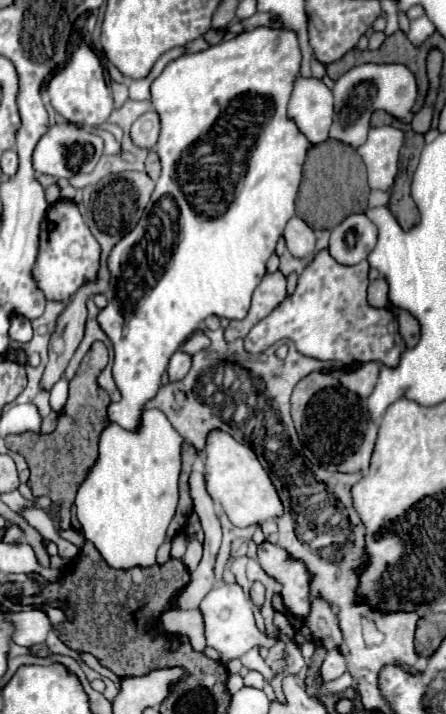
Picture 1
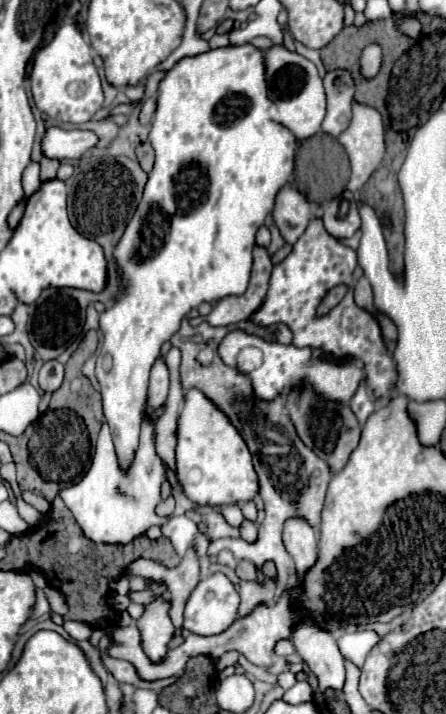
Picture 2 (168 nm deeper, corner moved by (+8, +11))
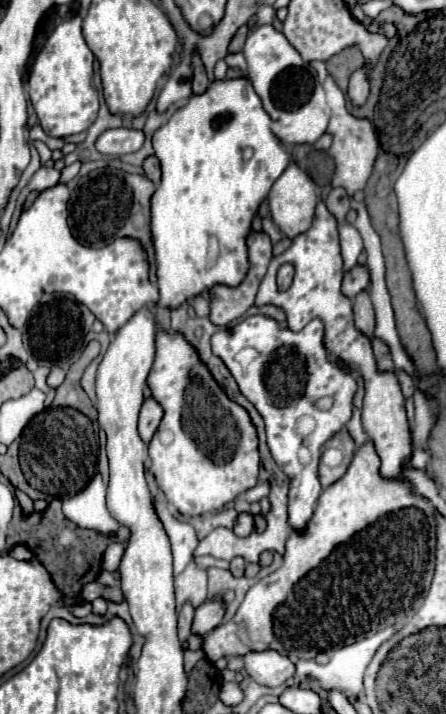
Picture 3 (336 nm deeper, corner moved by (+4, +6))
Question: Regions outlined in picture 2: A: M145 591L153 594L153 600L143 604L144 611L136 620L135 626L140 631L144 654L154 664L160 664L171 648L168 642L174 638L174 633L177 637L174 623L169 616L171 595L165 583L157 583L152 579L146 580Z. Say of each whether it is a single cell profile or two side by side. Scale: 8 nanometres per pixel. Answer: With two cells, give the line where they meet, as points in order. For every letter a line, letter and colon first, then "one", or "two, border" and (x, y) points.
A: one

